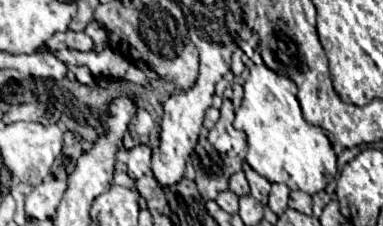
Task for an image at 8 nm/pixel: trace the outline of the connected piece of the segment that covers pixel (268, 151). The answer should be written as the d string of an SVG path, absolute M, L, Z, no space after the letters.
M264 64L252 68L244 82L244 100L236 112L234 128L244 130L248 136L250 146L246 162L250 168L270 182L286 184L290 190L316 194L324 190L338 172L336 154L326 132L302 118L302 110L296 100L296 84L288 76L280 76Z

